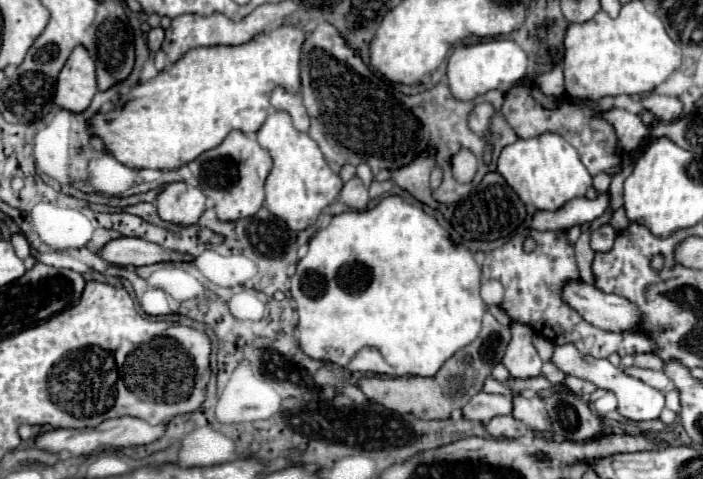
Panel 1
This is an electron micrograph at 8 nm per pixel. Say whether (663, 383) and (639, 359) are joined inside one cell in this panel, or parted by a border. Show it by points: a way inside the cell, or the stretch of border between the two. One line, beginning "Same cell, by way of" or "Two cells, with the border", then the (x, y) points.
Two cells, with the border (634, 366), (637, 366), (638, 368), (663, 371)

